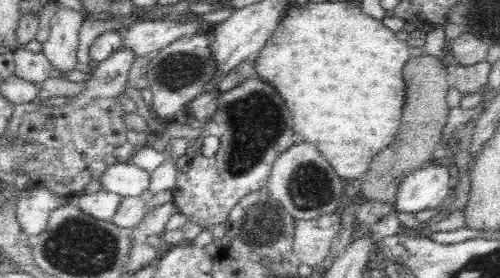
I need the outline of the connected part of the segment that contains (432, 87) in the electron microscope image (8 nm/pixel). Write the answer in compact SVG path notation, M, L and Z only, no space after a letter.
M426 52L417 56L411 55L405 62L403 74L408 94L400 130L394 142L380 152L371 162L367 174L361 178L361 196L395 205L396 193L404 178L430 163L435 148L442 142L442 134L449 118L450 108L446 99L453 86L448 83L447 69L448 66L440 58Z

